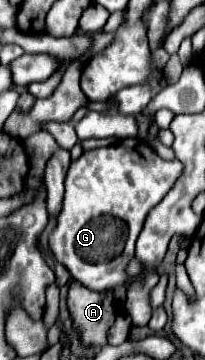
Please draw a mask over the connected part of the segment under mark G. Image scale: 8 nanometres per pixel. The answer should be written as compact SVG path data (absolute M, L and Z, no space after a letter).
M126 138L106 148L86 150L78 160L70 162L64 180L66 192L62 210L56 218L56 226L48 236L48 244L54 258L70 270L74 280L82 280L82 284L88 284L88 288L94 290L130 288L132 278L126 274L126 266L134 258L134 244L142 230L144 218L148 210L156 206L172 190L176 180L182 176L182 170L184 170L182 162L162 160L140 138Z

